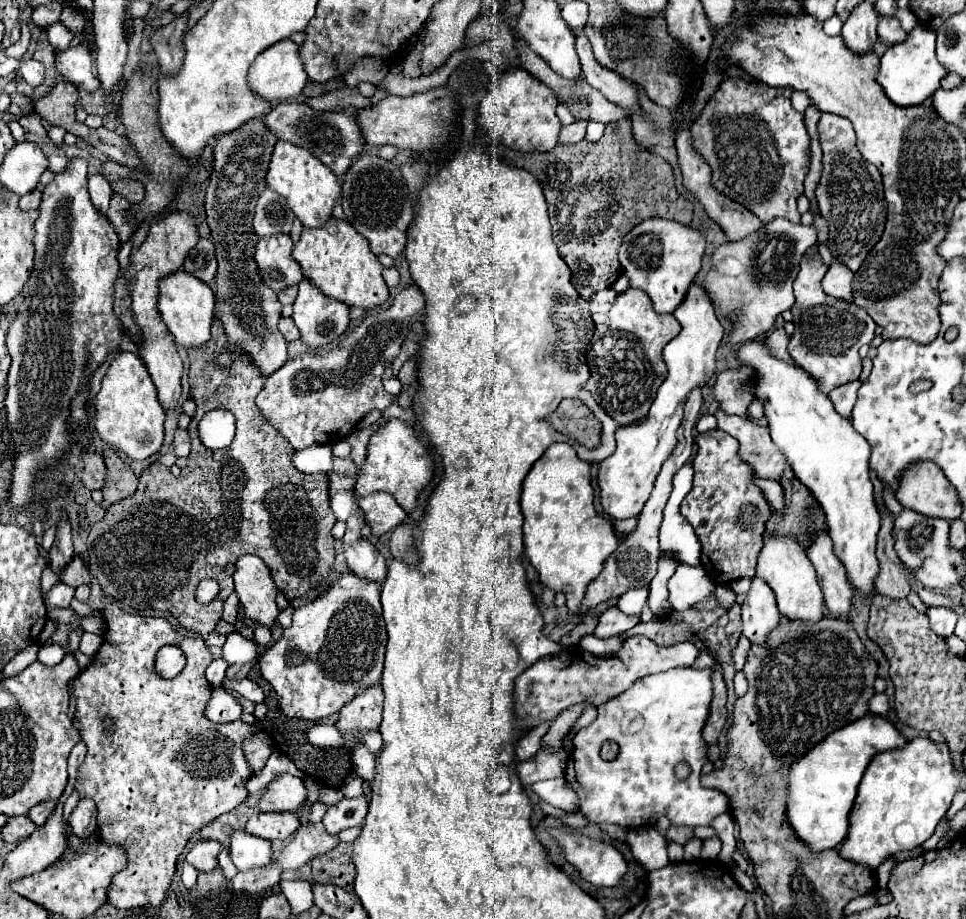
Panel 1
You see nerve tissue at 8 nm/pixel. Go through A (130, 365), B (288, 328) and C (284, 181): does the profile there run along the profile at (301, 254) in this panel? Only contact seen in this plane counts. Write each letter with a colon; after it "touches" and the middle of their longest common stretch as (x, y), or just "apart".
A: apart
B: apart
C: touches (318, 227)

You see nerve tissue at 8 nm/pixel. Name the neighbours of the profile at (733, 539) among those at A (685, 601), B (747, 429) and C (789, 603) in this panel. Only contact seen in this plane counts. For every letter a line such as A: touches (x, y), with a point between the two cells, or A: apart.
A: touches (707, 575)
B: touches (738, 450)
C: touches (758, 556)

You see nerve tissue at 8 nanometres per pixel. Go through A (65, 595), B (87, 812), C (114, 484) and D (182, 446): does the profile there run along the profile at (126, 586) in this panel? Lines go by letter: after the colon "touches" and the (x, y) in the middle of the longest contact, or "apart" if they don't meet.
A: apart
B: apart
C: touches (128, 496)
D: touches (189, 443)

